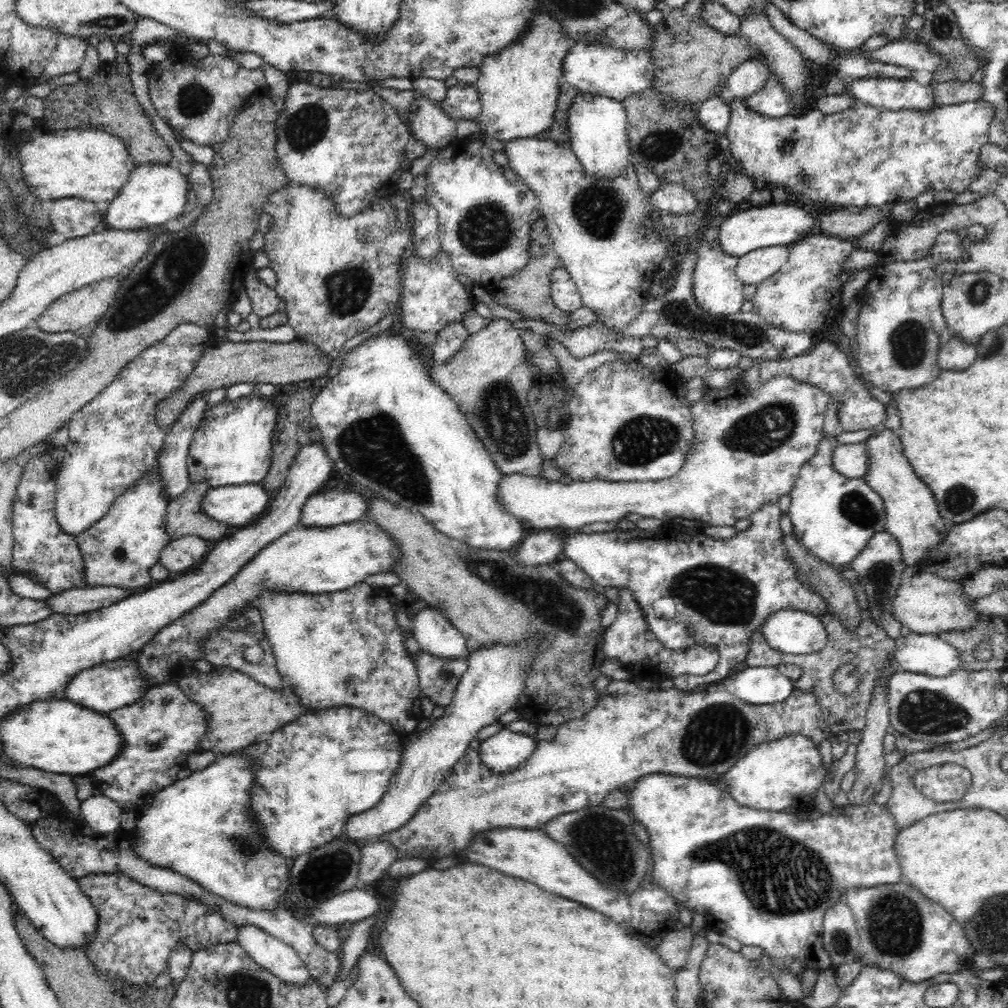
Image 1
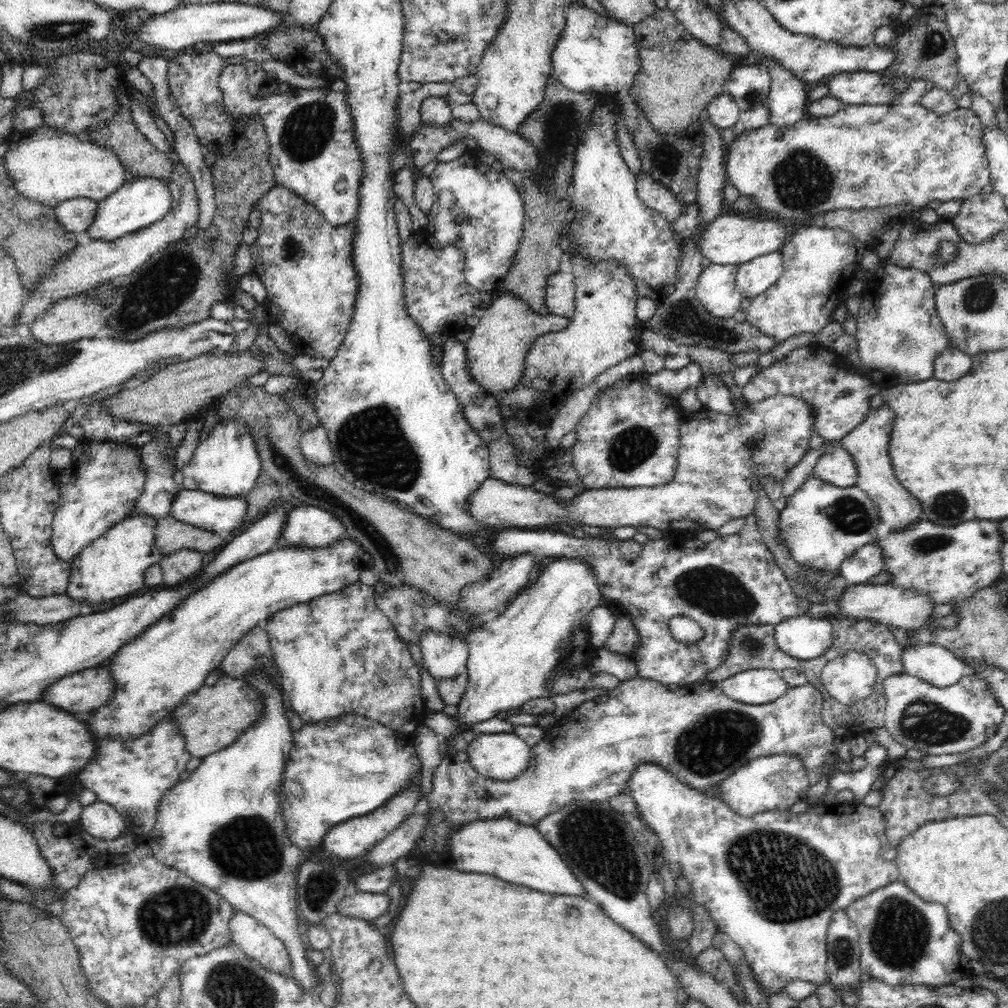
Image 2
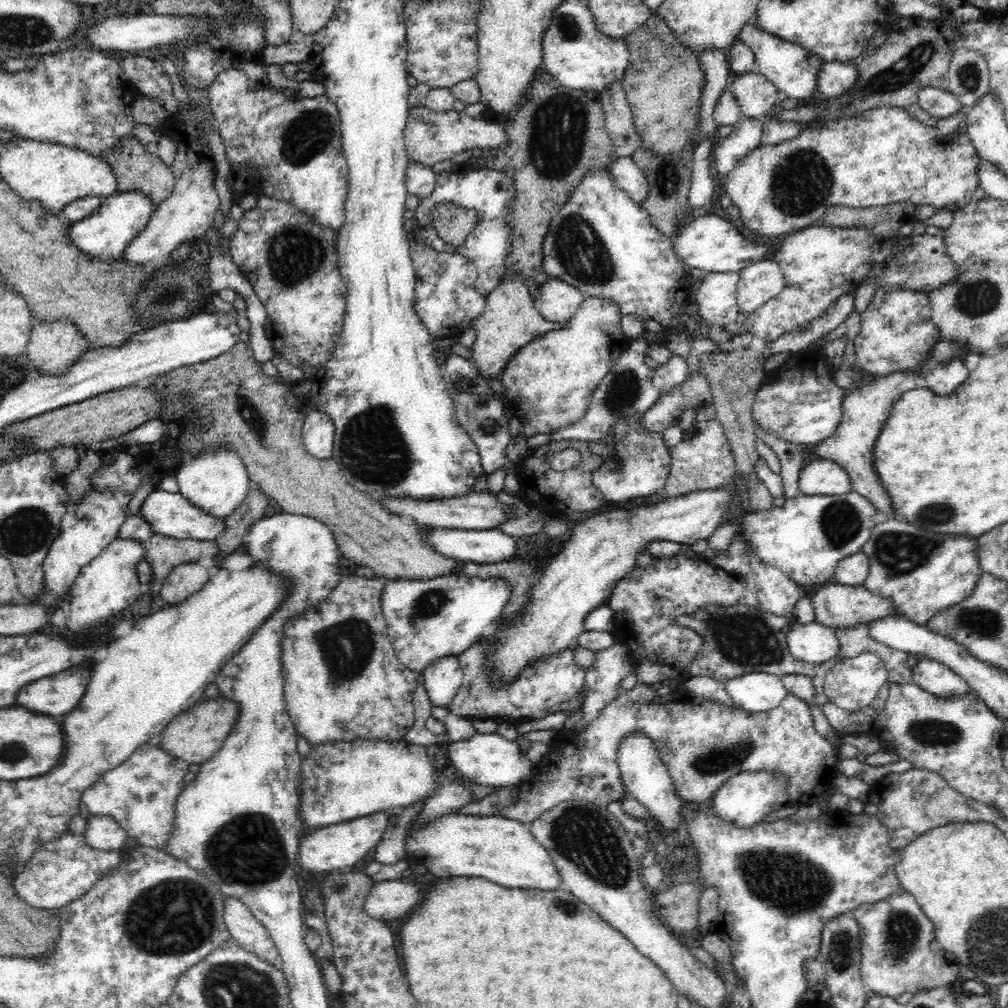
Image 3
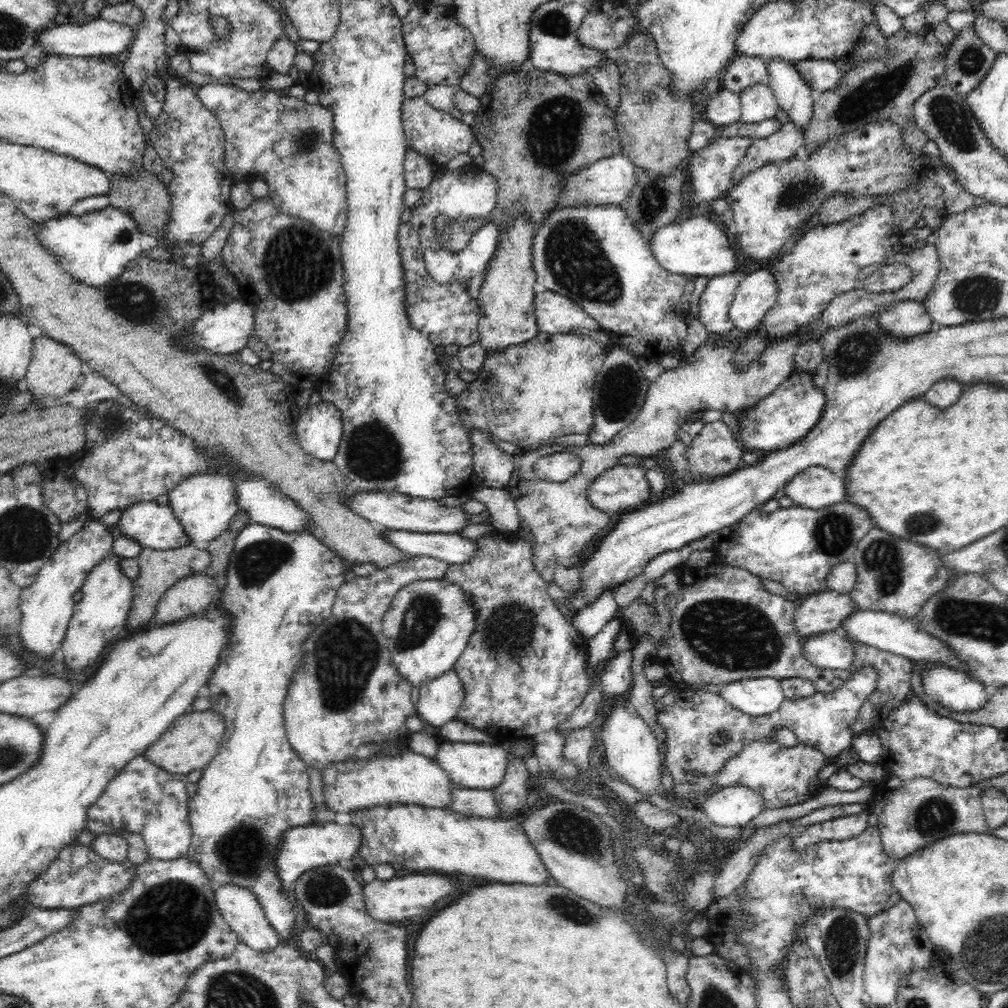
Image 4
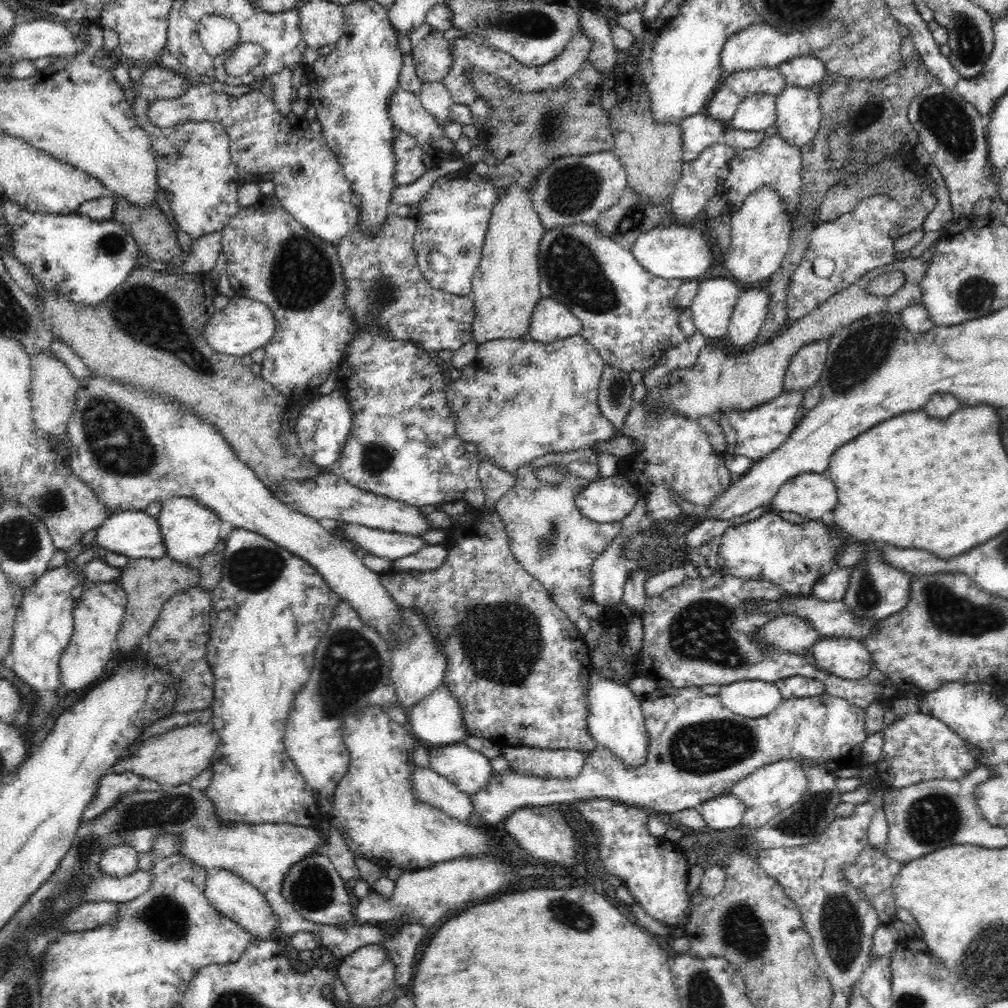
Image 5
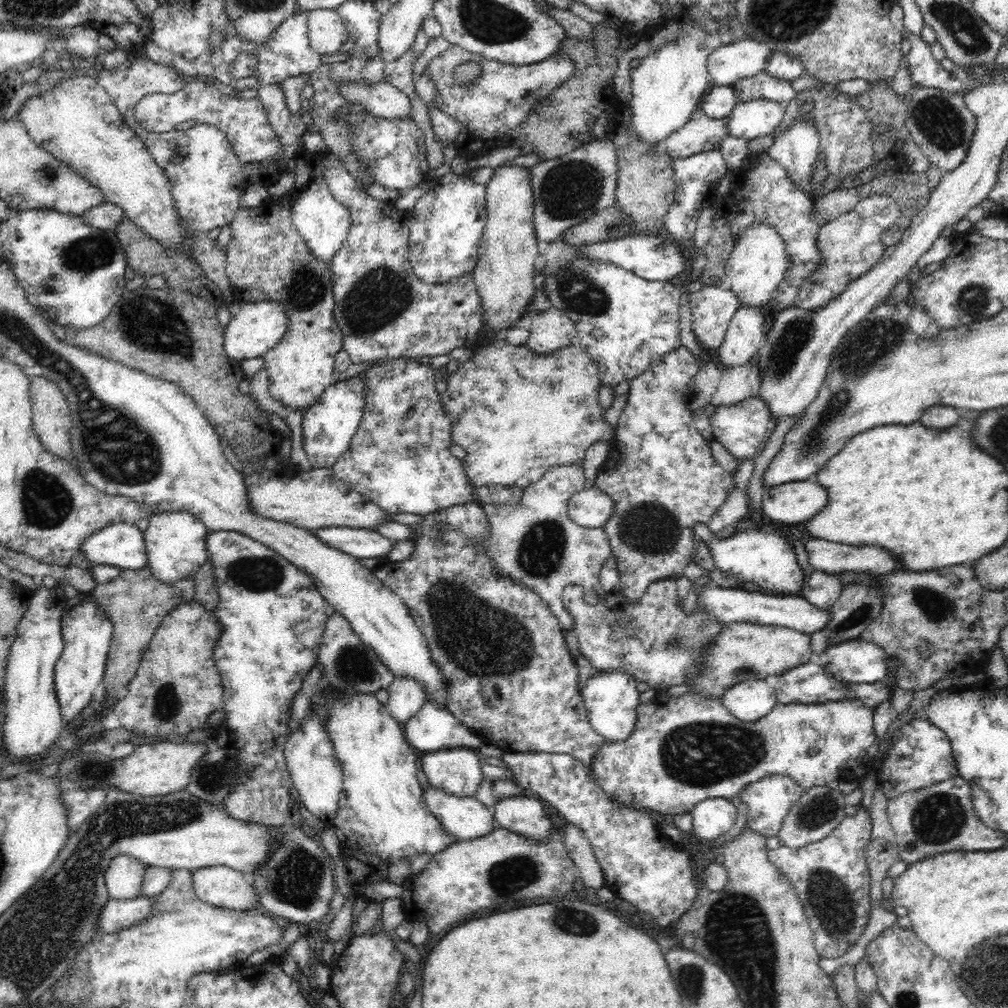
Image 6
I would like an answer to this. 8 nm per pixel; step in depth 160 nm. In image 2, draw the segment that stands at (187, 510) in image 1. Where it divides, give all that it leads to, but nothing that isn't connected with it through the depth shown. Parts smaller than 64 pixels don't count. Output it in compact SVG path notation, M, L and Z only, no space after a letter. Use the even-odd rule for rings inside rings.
M169 514L157 521L154 538L157 551L162 557L187 548L202 552L208 558L224 545L224 539L217 532L184 524Z

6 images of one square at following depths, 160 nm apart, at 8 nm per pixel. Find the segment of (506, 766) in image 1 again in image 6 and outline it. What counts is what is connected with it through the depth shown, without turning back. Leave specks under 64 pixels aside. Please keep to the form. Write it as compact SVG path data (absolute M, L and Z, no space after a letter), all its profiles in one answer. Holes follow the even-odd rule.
M466 747L440 749L420 755L418 765L424 771L429 786L439 788L452 796L475 796L480 781L484 779L481 757L477 750Z

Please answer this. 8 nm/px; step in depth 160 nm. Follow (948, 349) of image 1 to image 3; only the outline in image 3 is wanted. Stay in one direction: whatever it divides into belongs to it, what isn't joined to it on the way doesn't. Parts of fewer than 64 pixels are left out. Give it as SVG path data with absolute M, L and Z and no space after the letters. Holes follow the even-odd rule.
M953 358L952 361L936 365L926 372L926 388L937 396L952 395L968 379L969 373L962 358Z

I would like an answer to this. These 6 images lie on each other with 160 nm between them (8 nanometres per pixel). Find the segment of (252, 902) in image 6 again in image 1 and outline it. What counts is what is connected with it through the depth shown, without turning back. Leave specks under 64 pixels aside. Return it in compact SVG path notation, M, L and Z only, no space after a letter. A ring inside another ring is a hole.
M245 924L237 929L235 941L256 966L296 987L305 985L308 979L313 979L298 953L284 941L278 940L256 925Z

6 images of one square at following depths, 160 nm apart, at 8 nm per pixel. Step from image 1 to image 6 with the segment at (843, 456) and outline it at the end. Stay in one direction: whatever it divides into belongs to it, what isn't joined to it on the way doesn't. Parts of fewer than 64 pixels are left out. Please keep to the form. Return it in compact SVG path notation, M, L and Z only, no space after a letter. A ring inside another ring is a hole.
M815 479L798 480L767 488L761 504L763 516L781 526L801 526L828 503L828 493Z

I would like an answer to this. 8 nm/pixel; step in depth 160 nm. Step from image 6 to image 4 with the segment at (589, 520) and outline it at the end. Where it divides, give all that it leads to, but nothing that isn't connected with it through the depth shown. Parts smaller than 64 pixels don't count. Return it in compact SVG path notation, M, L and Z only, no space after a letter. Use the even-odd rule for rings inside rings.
M616 465L602 472L588 488L590 504L606 514L623 514L641 508L650 498L646 469Z

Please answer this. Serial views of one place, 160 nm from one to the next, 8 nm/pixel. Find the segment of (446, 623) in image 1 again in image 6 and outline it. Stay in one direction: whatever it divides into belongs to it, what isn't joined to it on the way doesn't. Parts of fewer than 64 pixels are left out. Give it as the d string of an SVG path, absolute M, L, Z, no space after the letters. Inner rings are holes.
M426 701L422 708L403 724L403 729L408 744L414 747L420 755L446 748L466 747L478 750L484 744L479 736L476 736L471 729L452 716L447 708L433 702Z

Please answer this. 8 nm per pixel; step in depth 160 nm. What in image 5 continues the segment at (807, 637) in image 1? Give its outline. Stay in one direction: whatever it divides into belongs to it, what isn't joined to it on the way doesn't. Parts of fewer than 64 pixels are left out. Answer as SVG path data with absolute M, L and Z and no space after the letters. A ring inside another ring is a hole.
M820 637L811 652L817 664L844 680L866 678L874 666L866 645L854 638Z

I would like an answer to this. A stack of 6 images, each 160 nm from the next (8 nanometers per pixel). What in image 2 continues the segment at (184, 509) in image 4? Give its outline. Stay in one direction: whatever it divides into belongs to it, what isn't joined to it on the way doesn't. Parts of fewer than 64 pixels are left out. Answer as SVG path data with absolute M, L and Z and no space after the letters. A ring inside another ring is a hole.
M240 419L218 423L212 428L212 432L198 443L192 458L181 472L185 490L201 491L218 497L248 495L261 473L261 462L250 429Z

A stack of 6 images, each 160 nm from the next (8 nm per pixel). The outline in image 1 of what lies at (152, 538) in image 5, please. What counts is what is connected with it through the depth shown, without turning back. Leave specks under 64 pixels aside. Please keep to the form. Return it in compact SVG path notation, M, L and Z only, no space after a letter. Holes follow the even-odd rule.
M240 484L210 488L200 502L201 511L216 522L245 527L268 509L268 491L262 484Z

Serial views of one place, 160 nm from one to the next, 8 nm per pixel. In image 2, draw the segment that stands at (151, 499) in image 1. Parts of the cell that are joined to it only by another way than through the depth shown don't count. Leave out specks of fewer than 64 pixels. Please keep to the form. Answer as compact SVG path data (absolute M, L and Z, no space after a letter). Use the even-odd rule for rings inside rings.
M126 514L120 522L116 522L112 528L108 528L100 538L90 542L78 558L71 562L72 570L68 577L66 594L76 600L85 600L90 606L102 604L102 602L112 602L125 595L136 594L136 590L144 586L144 575L146 569L156 562L160 562L162 554L159 554L155 545L155 526L157 521L151 516L130 516Z

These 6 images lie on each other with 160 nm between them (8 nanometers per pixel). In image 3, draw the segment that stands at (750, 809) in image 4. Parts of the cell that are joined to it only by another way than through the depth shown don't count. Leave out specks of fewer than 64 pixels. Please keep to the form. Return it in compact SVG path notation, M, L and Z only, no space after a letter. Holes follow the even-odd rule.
M767 770L738 772L716 789L716 794L712 797L713 812L724 822L729 822L734 826L740 828L754 826L770 812L790 805L786 783L787 778L777 772L768 772Z

